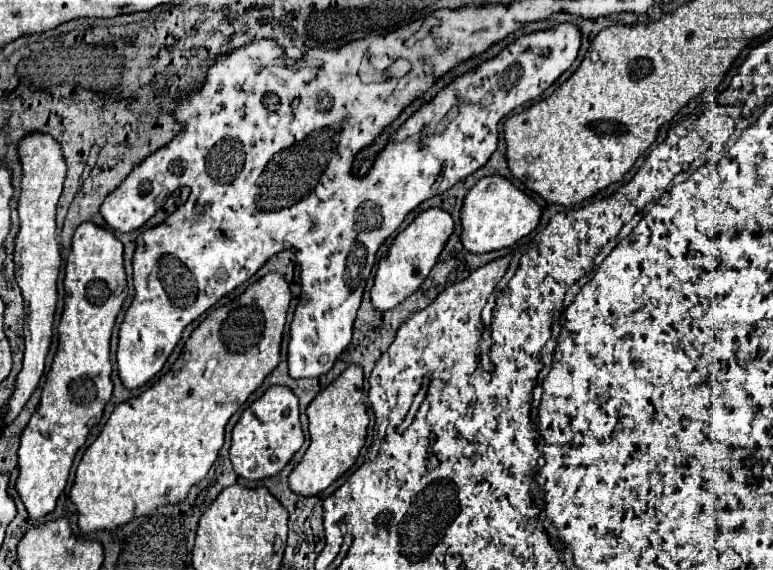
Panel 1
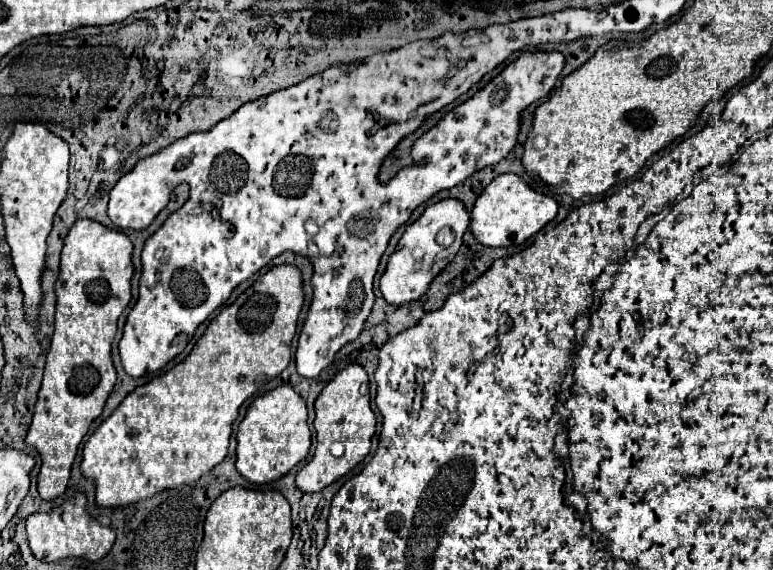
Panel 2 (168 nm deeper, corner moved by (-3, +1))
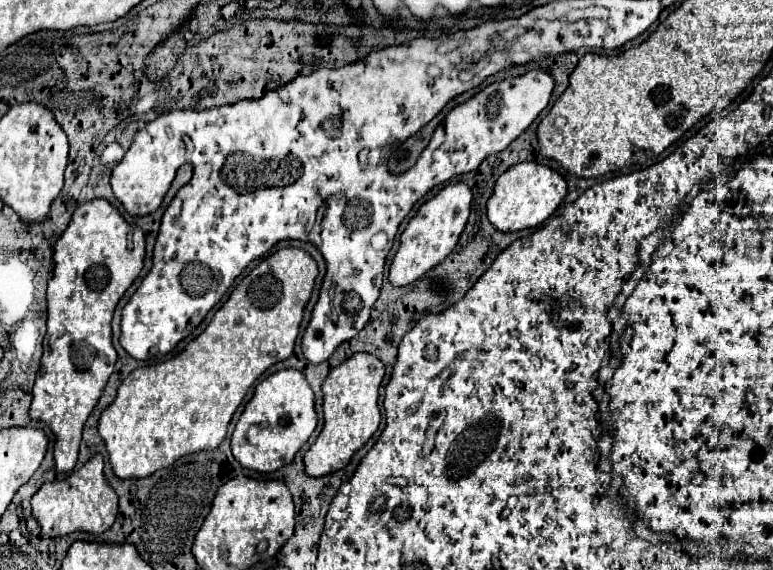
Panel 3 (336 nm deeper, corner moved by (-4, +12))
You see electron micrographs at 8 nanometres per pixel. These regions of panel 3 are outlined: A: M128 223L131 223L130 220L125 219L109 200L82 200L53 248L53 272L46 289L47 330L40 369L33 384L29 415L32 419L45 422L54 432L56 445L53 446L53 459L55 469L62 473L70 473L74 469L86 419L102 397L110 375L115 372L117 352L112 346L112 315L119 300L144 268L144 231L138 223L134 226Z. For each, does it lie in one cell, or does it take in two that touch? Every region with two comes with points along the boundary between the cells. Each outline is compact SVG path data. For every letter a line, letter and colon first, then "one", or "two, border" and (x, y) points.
A: one

